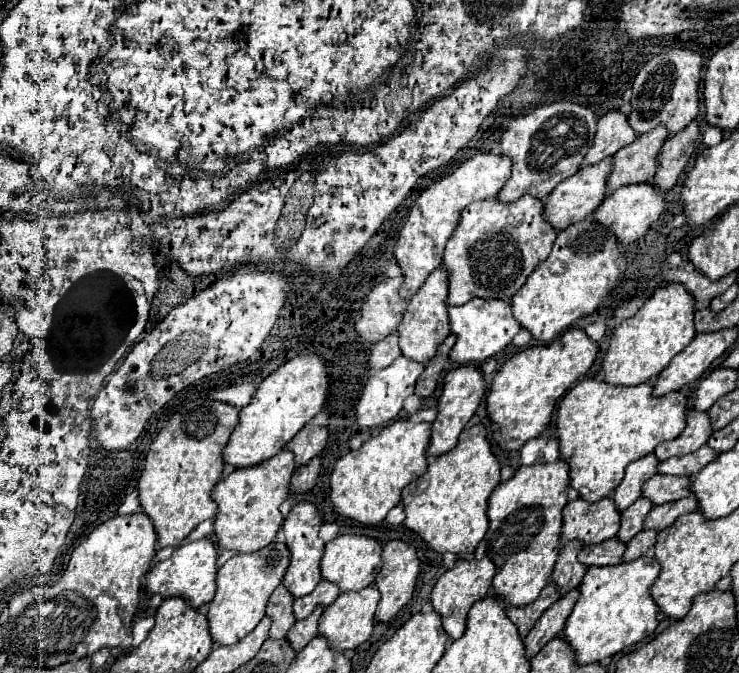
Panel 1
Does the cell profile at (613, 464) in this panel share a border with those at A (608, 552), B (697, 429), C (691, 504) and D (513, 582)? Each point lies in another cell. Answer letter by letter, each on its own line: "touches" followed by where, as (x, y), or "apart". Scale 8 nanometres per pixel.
A: apart
B: touches (679, 435)
C: apart
D: touches (569, 469)

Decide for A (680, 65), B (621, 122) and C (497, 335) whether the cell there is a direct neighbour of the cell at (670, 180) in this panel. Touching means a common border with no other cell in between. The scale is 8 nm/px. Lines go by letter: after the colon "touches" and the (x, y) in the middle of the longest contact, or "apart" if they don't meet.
A: touches (682, 128)
B: apart
C: apart

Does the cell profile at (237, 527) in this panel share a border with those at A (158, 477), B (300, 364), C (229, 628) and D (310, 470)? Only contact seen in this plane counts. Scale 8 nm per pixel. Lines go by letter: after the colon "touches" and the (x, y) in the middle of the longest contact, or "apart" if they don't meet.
A: touches (214, 498)
B: touches (262, 460)
C: touches (254, 550)
D: touches (290, 481)

